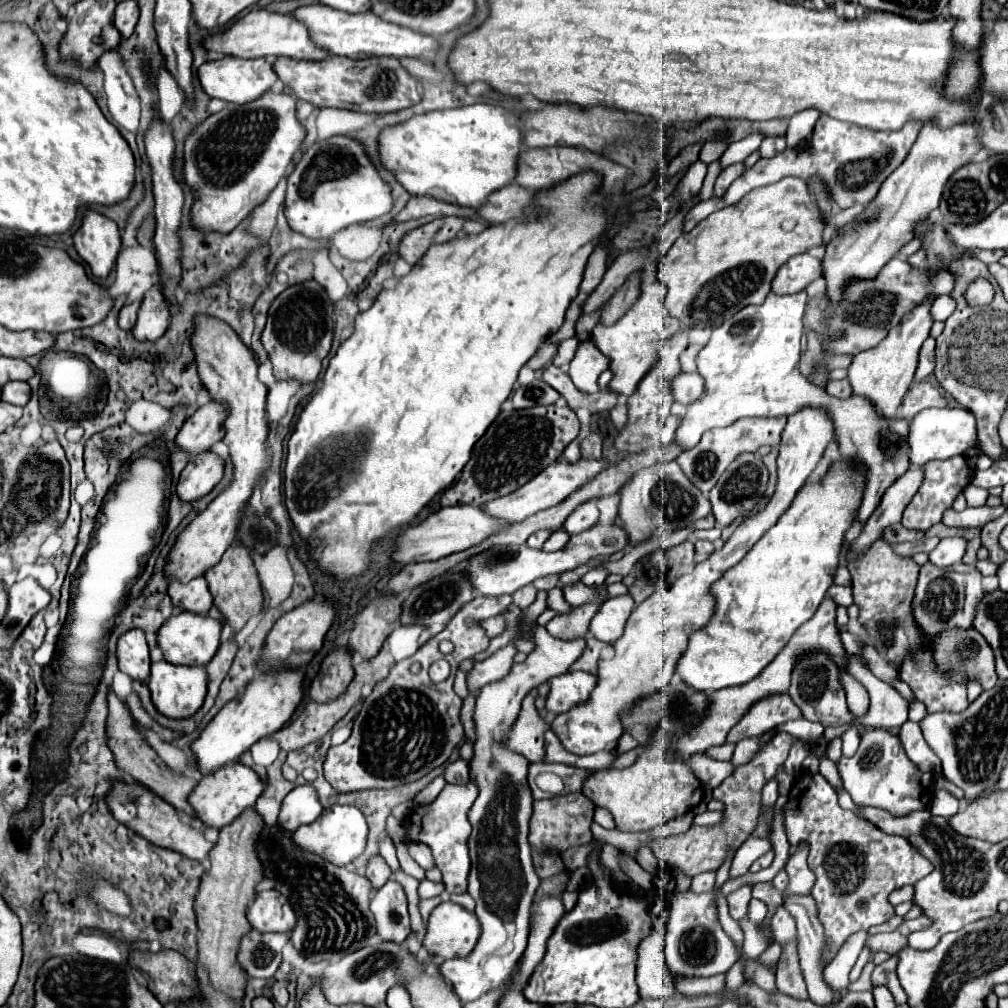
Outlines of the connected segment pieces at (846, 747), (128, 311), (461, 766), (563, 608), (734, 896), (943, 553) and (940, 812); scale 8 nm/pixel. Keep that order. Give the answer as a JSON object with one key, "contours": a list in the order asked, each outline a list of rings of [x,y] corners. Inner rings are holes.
{"contours":[[[[848,728],[844,734],[842,734],[842,752],[856,752],[858,750],[858,744],[860,744],[860,734],[858,730],[854,728]]],[[[134,300],[132,304],[124,306],[120,310],[120,316],[118,316],[118,324],[124,328],[124,330],[132,330],[132,326],[136,324],[136,314],[138,314],[138,308],[140,308],[142,300]]],[[[458,758],[456,762],[448,764],[448,768],[444,772],[444,778],[450,784],[464,784],[464,782],[468,782],[470,780],[470,766],[468,766],[468,762]]],[[[548,596],[548,606],[554,608],[558,614],[568,614],[572,606],[564,600],[564,596]]],[[[744,886],[728,896],[728,906],[730,906],[730,916],[740,922],[748,914],[748,902],[750,902],[750,886]]],[[[960,536],[944,538],[930,552],[930,562],[940,566],[940,568],[948,568],[948,566],[952,566],[956,562],[962,562],[964,552],[966,552],[966,538],[960,538]]],[[[940,790],[940,792],[936,792],[936,794],[932,796],[930,812],[932,812],[934,816],[950,818],[950,816],[954,816],[954,814],[958,812],[958,808],[960,808],[960,802],[958,802],[954,796],[950,796],[946,790]]]]}

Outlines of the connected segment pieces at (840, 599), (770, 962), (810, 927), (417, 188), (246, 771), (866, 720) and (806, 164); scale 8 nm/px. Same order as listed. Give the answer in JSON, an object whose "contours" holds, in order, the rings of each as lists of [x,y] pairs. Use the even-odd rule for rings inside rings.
{"contours":[[[[834,584],[834,586],[828,588],[828,596],[840,606],[850,606],[852,604],[852,590],[850,590],[850,586],[836,586]]],[[[774,941],[760,956],[759,961],[765,967],[774,967],[776,961],[778,961],[782,947],[776,941]]],[[[782,868],[776,878],[772,880],[772,886],[780,892],[782,896],[782,906],[794,916],[796,920],[796,926],[798,926],[798,954],[800,954],[800,966],[802,966],[802,974],[804,974],[804,980],[806,980],[806,986],[808,986],[808,996],[812,1002],[816,1004],[828,1004],[828,1002],[834,1002],[838,996],[826,986],[826,982],[822,980],[822,968],[820,968],[820,950],[822,950],[822,942],[824,942],[824,932],[822,932],[822,926],[816,918],[816,904],[812,900],[812,896],[794,896],[794,894],[786,894],[788,890],[788,874],[786,870]]],[[[472,104],[452,110],[436,110],[422,116],[414,116],[402,124],[384,128],[378,140],[382,164],[390,170],[396,180],[414,196],[430,196],[448,204],[466,208],[480,208],[488,202],[488,196],[516,180],[518,160],[522,154],[522,116],[492,104]]],[[[236,762],[232,766],[224,766],[218,772],[214,772],[212,776],[204,776],[198,786],[194,788],[194,792],[190,794],[190,804],[196,810],[196,814],[200,816],[200,820],[210,826],[210,828],[222,828],[234,822],[234,818],[238,818],[244,810],[252,808],[256,798],[264,792],[264,782],[262,778],[246,764]]],[[[846,652],[846,658],[848,658],[848,674],[852,674],[852,676],[868,690],[868,694],[870,694],[870,710],[868,710],[868,714],[866,714],[864,718],[858,718],[858,720],[860,720],[864,726],[868,726],[868,728],[886,728],[886,730],[890,730],[890,728],[900,728],[900,726],[908,720],[908,702],[906,702],[890,684],[878,680],[878,678],[864,666],[864,662],[860,662],[860,658],[852,658],[852,654],[848,654],[848,652]]],[[[820,116],[806,148],[784,150],[772,160],[758,160],[750,170],[746,170],[740,178],[736,178],[736,182],[732,182],[730,190],[724,196],[720,198],[712,196],[706,202],[698,202],[684,218],[684,232],[690,232],[698,222],[702,222],[712,212],[736,204],[750,190],[774,184],[786,176],[798,176],[808,182],[812,174],[818,174],[828,184],[836,204],[842,210],[854,204],[864,204],[876,196],[884,178],[888,178],[888,174],[892,174],[892,170],[896,170],[896,166],[900,166],[900,162],[906,158],[908,150],[916,142],[920,128],[922,128],[920,122],[908,122],[900,132],[876,132],[870,128]]]]}

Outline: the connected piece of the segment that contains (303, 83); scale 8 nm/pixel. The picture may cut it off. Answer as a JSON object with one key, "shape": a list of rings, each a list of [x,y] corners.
{"shape":[[[330,56],[322,62],[278,58],[274,70],[284,84],[290,84],[300,100],[314,106],[346,108],[354,112],[398,112],[410,108],[422,100],[418,92],[418,80],[408,74],[398,58],[366,58],[352,60],[344,56]]]}

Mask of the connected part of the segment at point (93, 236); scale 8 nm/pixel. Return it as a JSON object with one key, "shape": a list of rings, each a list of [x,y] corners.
{"shape":[[[86,212],[80,230],[74,234],[74,248],[96,278],[106,278],[122,250],[116,222],[98,212]]]}

